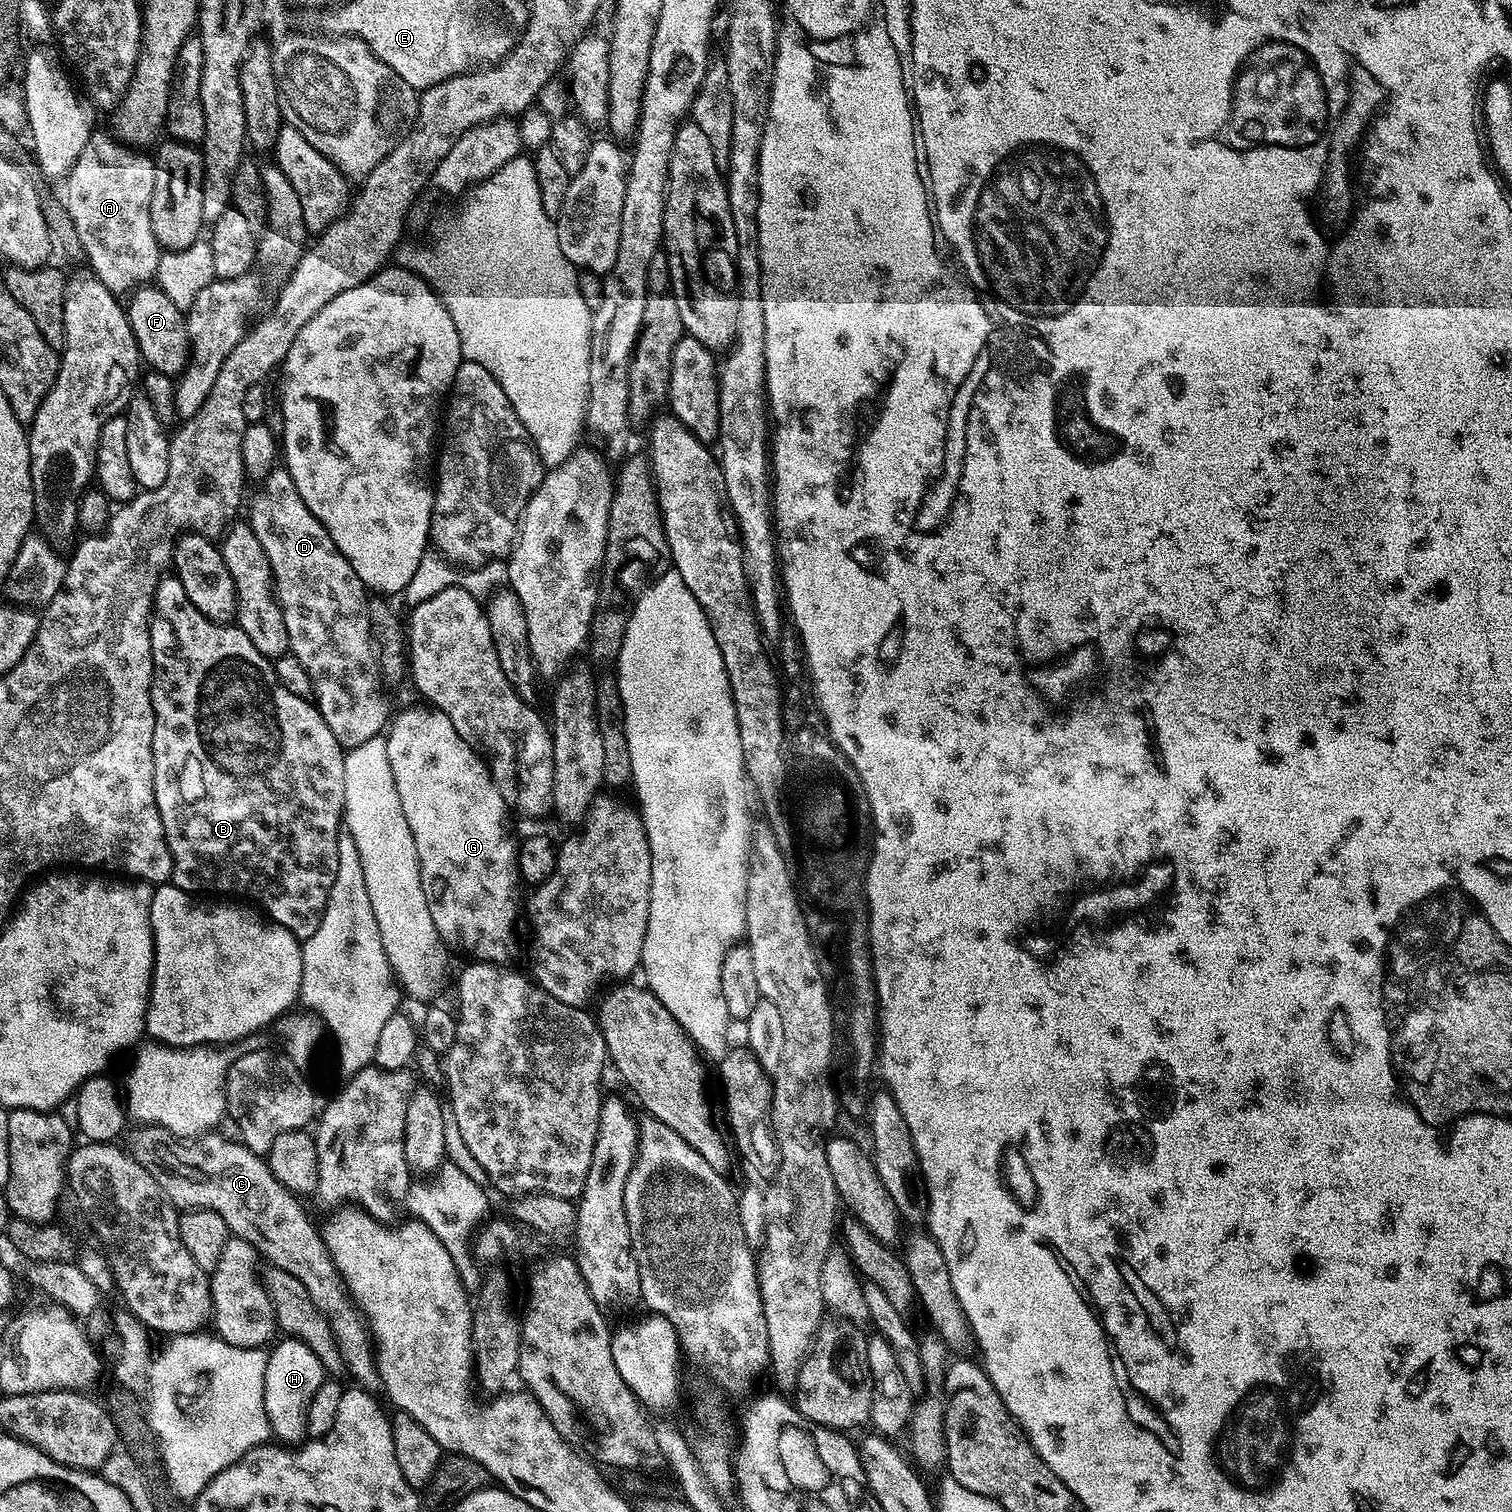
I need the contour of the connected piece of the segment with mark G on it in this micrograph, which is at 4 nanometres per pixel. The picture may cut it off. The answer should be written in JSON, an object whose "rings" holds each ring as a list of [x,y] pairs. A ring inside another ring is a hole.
{"rings":[[[420,702],[417,708],[404,708],[399,712],[400,709],[391,717],[386,729],[386,755],[390,757],[390,770],[394,770],[394,786],[398,786],[402,814],[406,814],[410,834],[414,834],[414,846],[418,846],[422,890],[426,893],[436,932],[441,941],[448,943],[449,940],[473,952],[476,960],[507,961],[512,927],[516,924],[518,844],[508,833],[508,824],[504,821],[506,805],[492,780],[491,767],[485,757],[454,730],[454,722],[450,722],[442,710]]]}

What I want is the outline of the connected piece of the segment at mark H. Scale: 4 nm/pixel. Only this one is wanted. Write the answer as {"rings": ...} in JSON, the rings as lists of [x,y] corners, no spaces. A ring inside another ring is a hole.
{"rings":[[[284,1338],[281,1341],[281,1344],[271,1345],[266,1362],[266,1374],[264,1375],[266,1418],[272,1427],[272,1436],[277,1441],[296,1440],[295,1442],[300,1442],[306,1436],[304,1427],[310,1398],[314,1398],[318,1386],[322,1386],[322,1382],[326,1379],[326,1370],[318,1354],[314,1354],[314,1350],[303,1344],[301,1340]]]}

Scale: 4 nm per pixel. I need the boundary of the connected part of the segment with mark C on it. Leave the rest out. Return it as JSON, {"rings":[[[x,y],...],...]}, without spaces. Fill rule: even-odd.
{"rings":[[[144,1126],[140,1133],[132,1140],[130,1151],[134,1159],[142,1162],[150,1174],[166,1190],[166,1194],[172,1199],[173,1204],[180,1210],[205,1208],[214,1210],[214,1214],[222,1214],[222,1222],[226,1222],[229,1233],[246,1242],[256,1249],[261,1257],[269,1260],[272,1268],[286,1270],[302,1286],[306,1286],[306,1294],[314,1306],[325,1318],[332,1331],[332,1341],[340,1351],[340,1359],[343,1367],[348,1367],[348,1372],[353,1376],[355,1383],[361,1388],[376,1390],[381,1387],[380,1371],[376,1368],[376,1353],[374,1351],[374,1337],[370,1331],[364,1313],[357,1307],[352,1293],[344,1281],[344,1276],[338,1270],[336,1263],[332,1261],[330,1250],[326,1246],[321,1229],[312,1225],[306,1209],[300,1205],[301,1197],[291,1190],[286,1189],[282,1182],[278,1181],[268,1168],[267,1159],[259,1152],[251,1152],[244,1143],[235,1144],[226,1142],[218,1134],[205,1134],[195,1137],[191,1142],[185,1142],[177,1138],[164,1128]]]}

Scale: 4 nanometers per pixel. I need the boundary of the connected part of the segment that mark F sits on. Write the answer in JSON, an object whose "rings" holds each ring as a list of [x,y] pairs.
{"rings":[[[149,282],[132,288],[126,300],[128,321],[134,330],[140,359],[153,372],[177,377],[188,362],[188,321],[186,312],[167,297],[155,283]]]}

